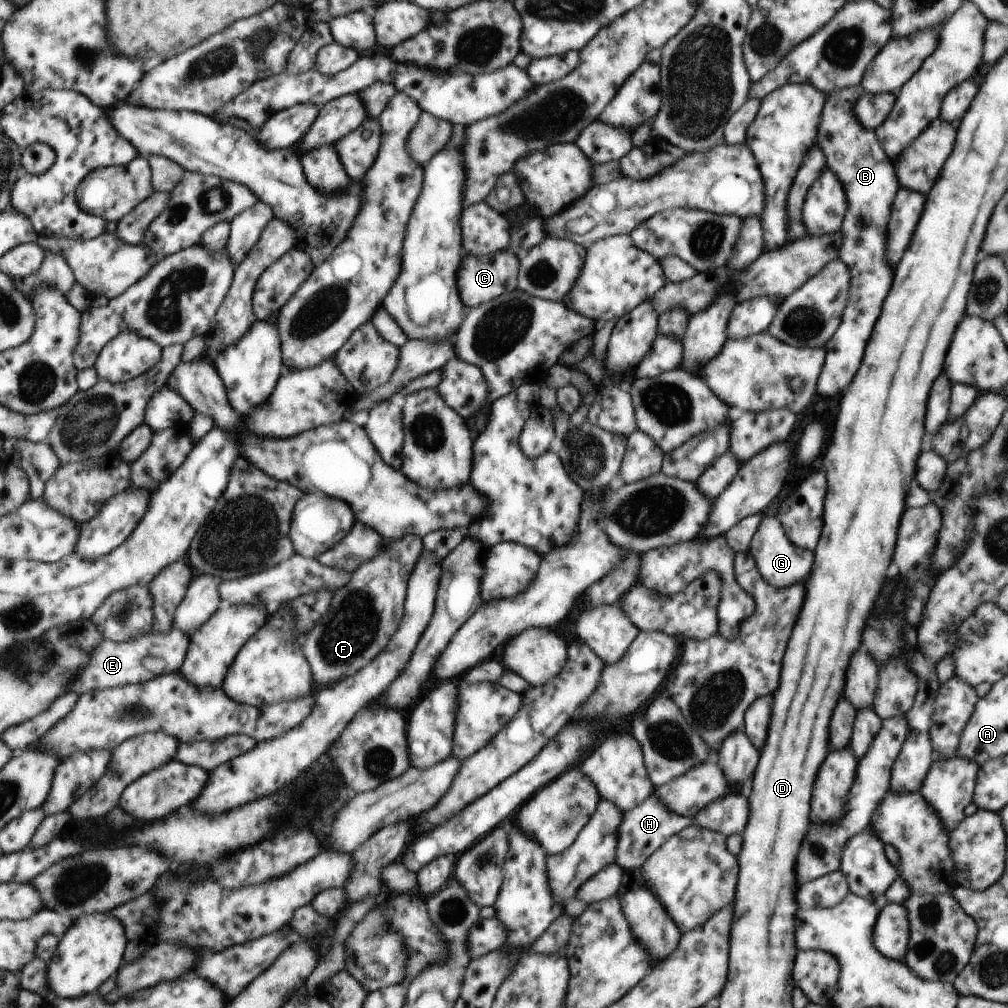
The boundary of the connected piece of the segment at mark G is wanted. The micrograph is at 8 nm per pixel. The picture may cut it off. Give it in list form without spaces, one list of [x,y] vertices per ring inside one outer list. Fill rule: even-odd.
[[[774,514],[762,515],[748,551],[754,558],[761,577],[776,588],[788,588],[792,584],[802,582],[814,564],[814,554],[808,550],[798,550],[798,546],[790,542]]]

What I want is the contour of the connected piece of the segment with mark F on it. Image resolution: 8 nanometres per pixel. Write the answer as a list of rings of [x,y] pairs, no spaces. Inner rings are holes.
[[[418,536],[388,542],[382,554],[360,565],[351,579],[332,593],[327,613],[302,637],[301,650],[311,666],[317,689],[353,677],[389,645],[402,622],[407,582],[422,550]]]

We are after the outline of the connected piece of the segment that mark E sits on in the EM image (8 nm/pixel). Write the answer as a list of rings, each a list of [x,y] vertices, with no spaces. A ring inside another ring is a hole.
[[[172,629],[166,634],[141,635],[134,640],[119,643],[104,639],[97,647],[98,650],[89,659],[90,666],[86,666],[81,674],[73,681],[71,690],[81,695],[92,689],[105,689],[129,684],[145,683],[155,679],[158,675],[165,675],[180,670],[184,656],[189,648],[188,636],[182,629]]]

